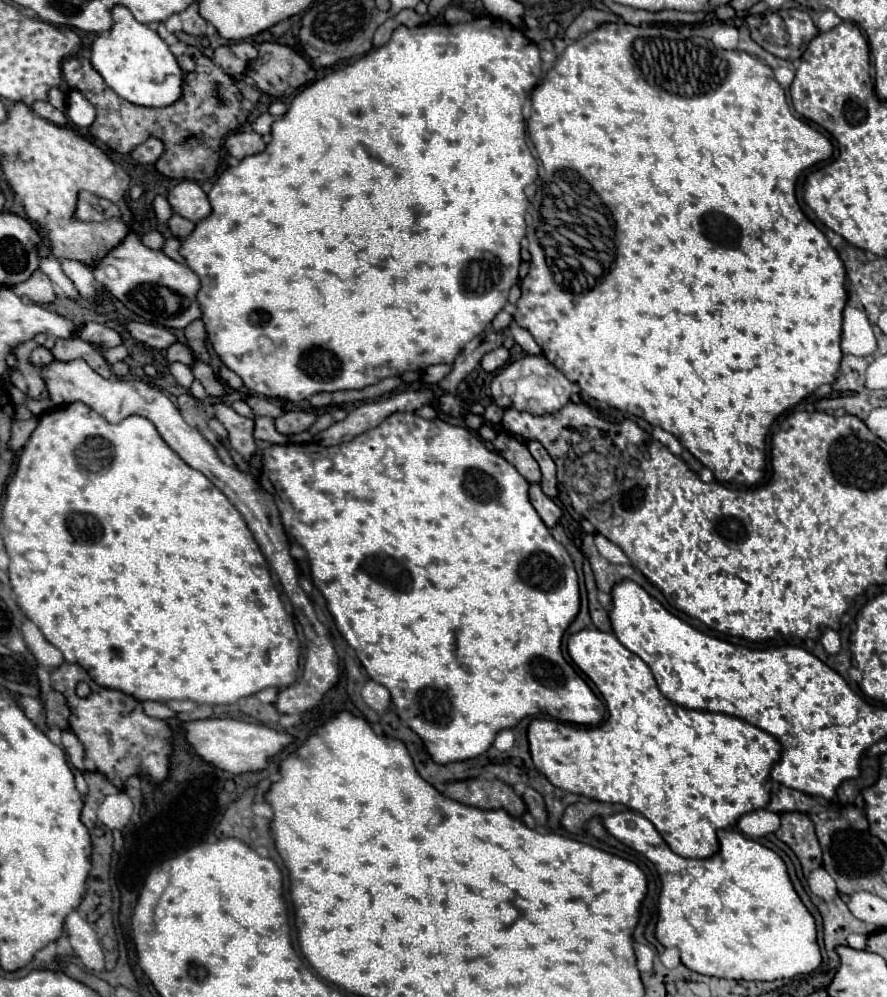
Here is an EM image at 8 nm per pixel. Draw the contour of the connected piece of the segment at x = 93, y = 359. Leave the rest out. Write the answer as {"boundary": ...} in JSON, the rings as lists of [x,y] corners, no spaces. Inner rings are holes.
{"boundary":[[[70,337],[70,339],[58,339],[56,345],[52,347],[52,355],[58,361],[72,361],[72,359],[84,359],[96,373],[100,373],[102,377],[110,379],[110,365],[106,363],[106,359],[96,353],[96,349],[82,341],[80,337]]]}

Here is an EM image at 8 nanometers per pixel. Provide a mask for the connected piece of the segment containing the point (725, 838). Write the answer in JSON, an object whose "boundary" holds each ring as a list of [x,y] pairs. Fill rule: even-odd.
{"boundary":[[[620,811],[604,817],[604,827],[620,843],[632,847],[650,859],[660,875],[660,903],[658,903],[658,923],[656,939],[664,947],[678,947],[682,953],[682,963],[702,975],[724,977],[724,979],[744,979],[744,981],[774,981],[792,979],[809,974],[822,963],[820,947],[816,943],[816,925],[810,911],[802,905],[796,895],[790,877],[786,873],[784,861],[768,847],[748,839],[736,829],[720,829],[718,841],[720,849],[708,859],[686,859],[676,855],[654,825],[636,811]]]}

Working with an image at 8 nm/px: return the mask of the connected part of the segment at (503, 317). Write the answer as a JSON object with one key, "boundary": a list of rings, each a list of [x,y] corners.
{"boundary":[[[500,311],[498,315],[496,315],[496,319],[492,321],[492,333],[500,333],[500,331],[504,331],[506,327],[510,327],[514,323],[514,317],[508,313],[508,311]]]}

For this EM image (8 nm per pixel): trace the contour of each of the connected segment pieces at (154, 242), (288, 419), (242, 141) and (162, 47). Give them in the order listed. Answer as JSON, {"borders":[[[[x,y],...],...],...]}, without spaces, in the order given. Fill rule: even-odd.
{"borders":[[[[150,231],[142,237],[142,243],[150,249],[162,249],[162,243],[164,243],[164,237],[158,233],[158,231]]],[[[286,411],[282,417],[276,419],[276,429],[278,433],[302,433],[308,431],[312,427],[312,423],[316,421],[316,415],[310,411]]],[[[256,131],[232,133],[232,135],[228,135],[224,145],[226,145],[228,153],[236,159],[244,159],[248,155],[256,155],[256,153],[262,153],[266,149],[264,139]]],[[[124,5],[112,9],[114,27],[100,33],[92,45],[92,65],[104,77],[106,85],[134,105],[168,107],[182,97],[182,71],[170,47],[148,25],[138,23]]]]}

